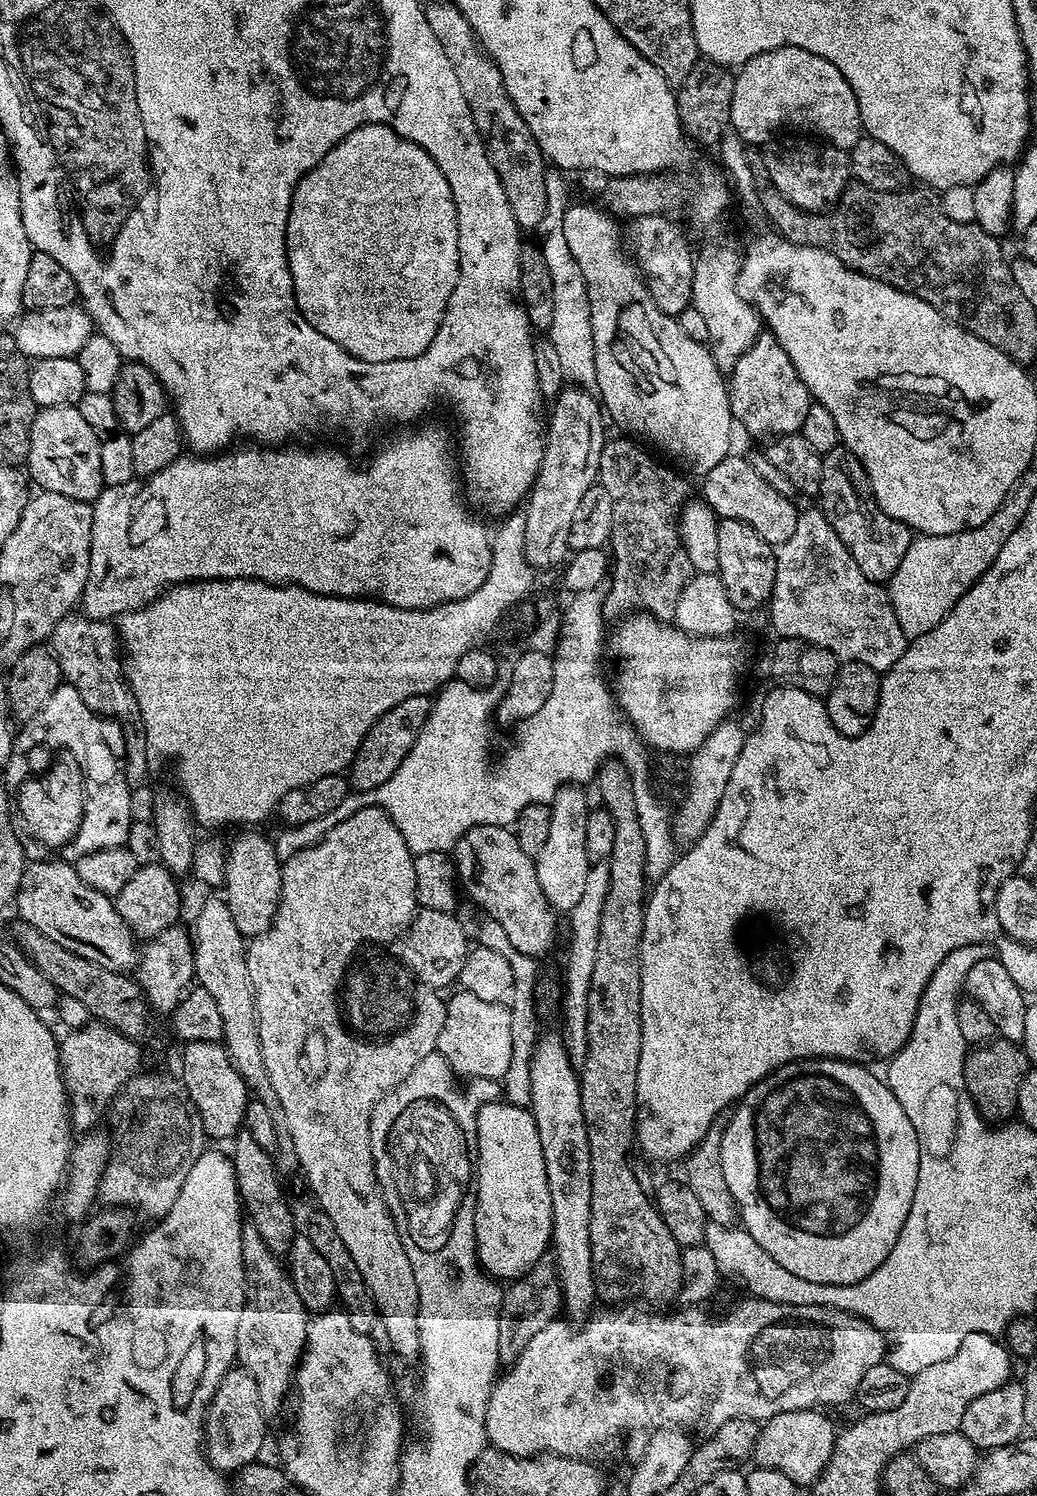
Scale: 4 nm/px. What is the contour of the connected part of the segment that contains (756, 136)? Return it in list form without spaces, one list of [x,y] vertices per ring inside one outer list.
[[[782,46],[739,65],[735,77],[728,123],[745,145],[763,146],[777,134],[807,134],[845,150],[860,141],[864,123],[860,121],[858,98],[834,62],[798,46]]]

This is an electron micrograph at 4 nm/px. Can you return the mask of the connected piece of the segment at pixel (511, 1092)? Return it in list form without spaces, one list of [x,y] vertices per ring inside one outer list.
[[[483,919],[476,930],[476,936],[479,945],[490,947],[502,954],[502,957],[508,960],[510,968],[512,968],[513,984],[510,993],[512,1058],[510,1058],[510,1066],[507,1067],[506,1074],[502,1077],[503,1095],[507,1103],[527,1107],[530,1103],[530,1060],[532,1059],[534,1047],[536,1047],[540,1038],[540,1032],[538,1032],[538,1014],[534,1002],[537,961],[535,957],[528,956],[522,953],[522,951],[517,950],[511,943],[510,938],[507,937],[506,930],[498,922],[494,922],[493,919]]]

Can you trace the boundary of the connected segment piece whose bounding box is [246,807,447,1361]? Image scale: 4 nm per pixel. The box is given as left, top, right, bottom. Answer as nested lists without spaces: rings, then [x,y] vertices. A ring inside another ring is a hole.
[[[363,808],[350,814],[350,818],[338,822],[338,826],[334,826],[334,830],[326,833],[316,844],[311,844],[301,852],[294,853],[289,860],[283,861],[282,894],[274,922],[261,936],[255,937],[251,941],[246,952],[246,970],[250,974],[252,998],[256,1003],[256,1025],[262,1048],[262,1062],[266,1068],[270,1086],[276,1095],[278,1112],[280,1108],[281,1114],[284,1115],[284,1124],[288,1127],[288,1136],[292,1139],[296,1160],[300,1163],[300,1168],[304,1171],[304,1176],[308,1179],[308,1184],[312,1187],[317,1202],[320,1203],[317,1204],[319,1211],[325,1212],[330,1218],[330,1222],[334,1222],[334,1227],[338,1229],[342,1242],[346,1242],[346,1250],[350,1250],[350,1258],[354,1258],[354,1266],[358,1266],[358,1274],[362,1274],[372,1295],[372,1301],[376,1303],[376,1311],[382,1321],[382,1332],[384,1328],[385,1334],[388,1335],[389,1346],[402,1359],[413,1361],[420,1355],[420,1331],[418,1330],[420,1299],[418,1298],[418,1288],[415,1286],[414,1272],[406,1256],[406,1250],[402,1246],[402,1233],[398,1227],[397,1217],[390,1211],[389,1205],[388,1208],[384,1205],[384,1200],[380,1197],[380,1188],[376,1185],[376,1164],[372,1161],[375,1160],[374,1153],[370,1150],[370,1114],[379,1099],[382,1099],[388,1091],[394,1090],[414,1070],[418,1062],[436,1051],[438,1034],[446,1022],[446,1000],[440,992],[435,996],[428,996],[424,1000],[420,1000],[420,1016],[416,1016],[416,1024],[412,1024],[412,1032],[403,1032],[400,1040],[392,1040],[392,1044],[384,1044],[384,1048],[364,1048],[364,1044],[352,1044],[352,1040],[348,1040],[348,1036],[344,1036],[344,1032],[340,1032],[340,1028],[336,1028],[336,1008],[332,1008],[332,992],[336,988],[336,976],[340,976],[340,968],[344,968],[344,960],[348,960],[348,952],[352,952],[352,944],[364,940],[364,936],[392,936],[392,932],[404,935],[400,928],[404,928],[404,920],[408,920],[408,912],[412,912],[412,897],[415,894],[413,854],[406,846],[398,826],[394,826],[394,822],[383,808]]]

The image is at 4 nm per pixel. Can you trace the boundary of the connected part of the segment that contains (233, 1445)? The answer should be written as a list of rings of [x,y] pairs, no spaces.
[[[229,1368],[218,1390],[212,1395],[212,1403],[204,1415],[204,1455],[208,1457],[208,1465],[221,1474],[235,1474],[247,1464],[257,1463],[261,1459],[260,1451],[264,1448],[264,1423],[266,1417],[262,1410],[262,1401],[258,1399],[258,1386],[255,1385],[254,1378],[250,1378],[245,1368]]]

